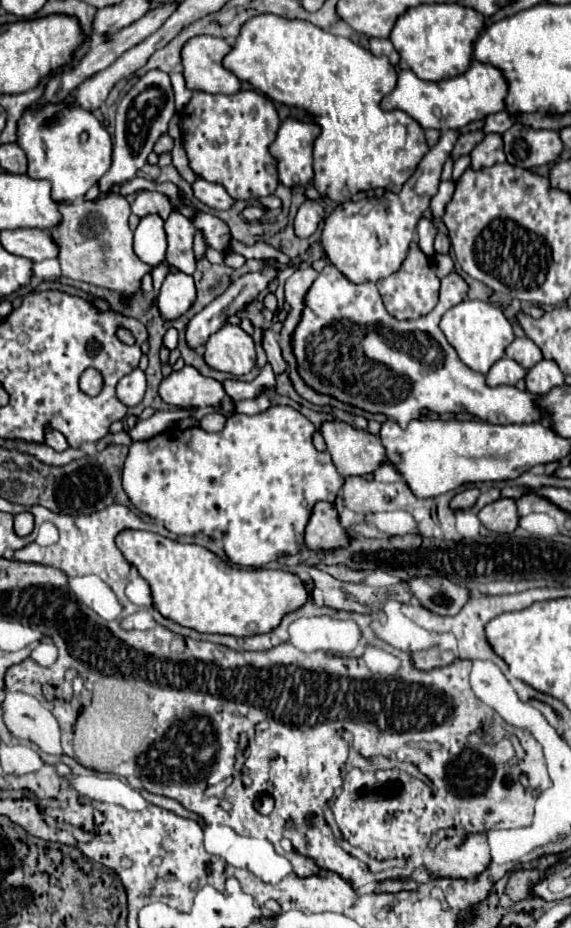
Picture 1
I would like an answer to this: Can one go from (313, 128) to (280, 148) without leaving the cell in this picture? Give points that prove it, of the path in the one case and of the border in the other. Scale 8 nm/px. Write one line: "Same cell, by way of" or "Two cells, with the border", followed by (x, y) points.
Same cell, by way of (292, 139)

